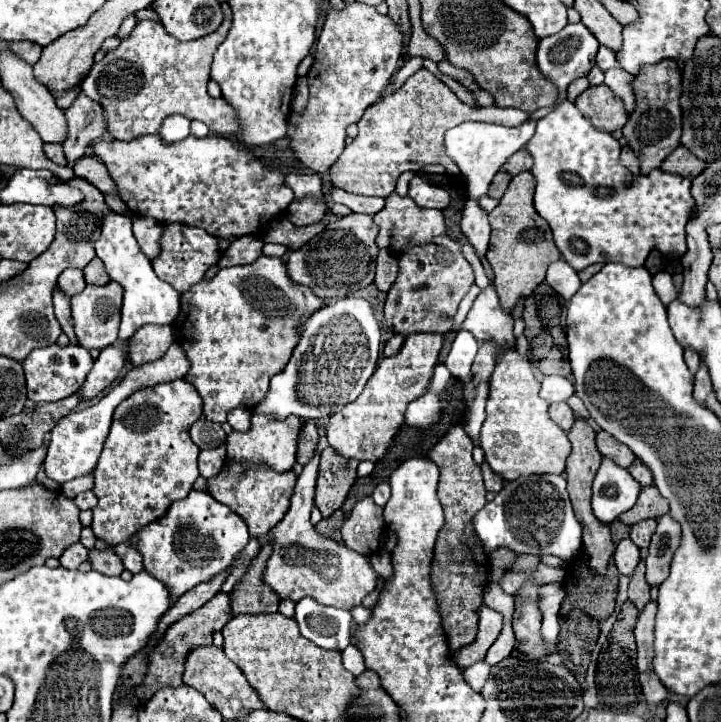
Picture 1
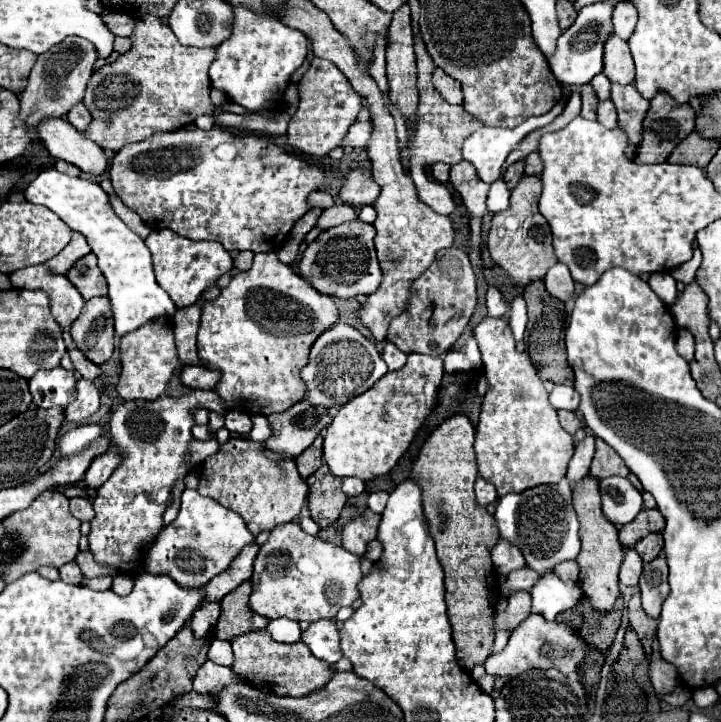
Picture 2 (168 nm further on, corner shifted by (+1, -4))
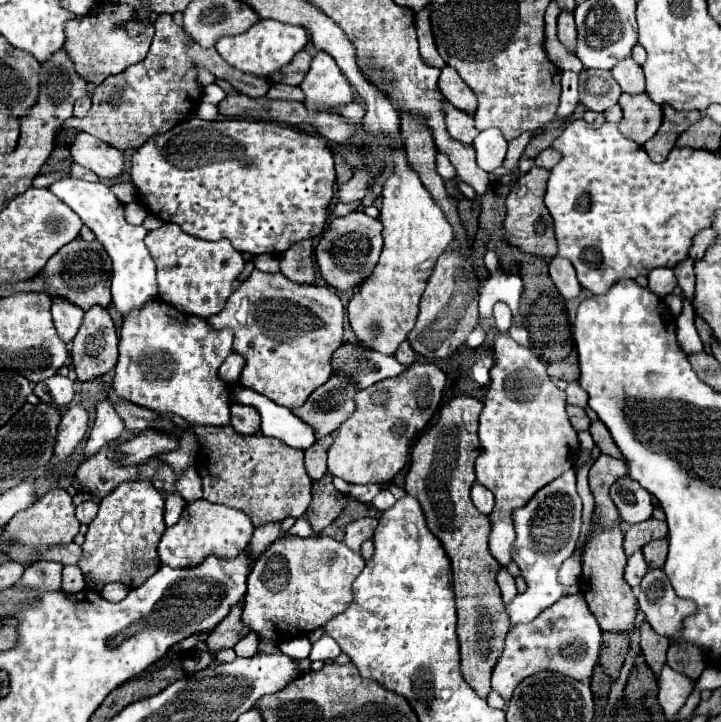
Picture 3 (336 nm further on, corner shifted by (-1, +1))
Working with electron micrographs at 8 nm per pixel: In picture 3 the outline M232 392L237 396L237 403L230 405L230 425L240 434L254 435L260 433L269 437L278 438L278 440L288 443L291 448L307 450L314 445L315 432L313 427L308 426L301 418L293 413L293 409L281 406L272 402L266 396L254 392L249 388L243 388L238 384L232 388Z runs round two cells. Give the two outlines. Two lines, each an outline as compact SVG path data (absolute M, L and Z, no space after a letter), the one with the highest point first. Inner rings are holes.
M238 384L232 388L237 396L237 403L250 406L260 415L260 434L278 438L288 443L291 448L307 450L314 445L315 432L301 418L293 413L293 409L272 402L266 396L254 392L249 388L243 388Z
M231 403L230 425L240 434L254 435L260 433L260 415L258 411L244 404Z

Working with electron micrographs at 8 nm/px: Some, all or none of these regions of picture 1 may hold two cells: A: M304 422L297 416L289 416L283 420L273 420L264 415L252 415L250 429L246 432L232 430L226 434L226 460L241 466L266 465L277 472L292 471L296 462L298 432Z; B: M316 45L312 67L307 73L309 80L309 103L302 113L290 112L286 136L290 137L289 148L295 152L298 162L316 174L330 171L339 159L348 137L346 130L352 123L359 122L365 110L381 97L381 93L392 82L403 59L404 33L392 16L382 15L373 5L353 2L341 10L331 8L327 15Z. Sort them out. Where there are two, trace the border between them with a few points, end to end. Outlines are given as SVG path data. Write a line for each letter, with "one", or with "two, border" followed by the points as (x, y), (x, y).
A: one
B: one

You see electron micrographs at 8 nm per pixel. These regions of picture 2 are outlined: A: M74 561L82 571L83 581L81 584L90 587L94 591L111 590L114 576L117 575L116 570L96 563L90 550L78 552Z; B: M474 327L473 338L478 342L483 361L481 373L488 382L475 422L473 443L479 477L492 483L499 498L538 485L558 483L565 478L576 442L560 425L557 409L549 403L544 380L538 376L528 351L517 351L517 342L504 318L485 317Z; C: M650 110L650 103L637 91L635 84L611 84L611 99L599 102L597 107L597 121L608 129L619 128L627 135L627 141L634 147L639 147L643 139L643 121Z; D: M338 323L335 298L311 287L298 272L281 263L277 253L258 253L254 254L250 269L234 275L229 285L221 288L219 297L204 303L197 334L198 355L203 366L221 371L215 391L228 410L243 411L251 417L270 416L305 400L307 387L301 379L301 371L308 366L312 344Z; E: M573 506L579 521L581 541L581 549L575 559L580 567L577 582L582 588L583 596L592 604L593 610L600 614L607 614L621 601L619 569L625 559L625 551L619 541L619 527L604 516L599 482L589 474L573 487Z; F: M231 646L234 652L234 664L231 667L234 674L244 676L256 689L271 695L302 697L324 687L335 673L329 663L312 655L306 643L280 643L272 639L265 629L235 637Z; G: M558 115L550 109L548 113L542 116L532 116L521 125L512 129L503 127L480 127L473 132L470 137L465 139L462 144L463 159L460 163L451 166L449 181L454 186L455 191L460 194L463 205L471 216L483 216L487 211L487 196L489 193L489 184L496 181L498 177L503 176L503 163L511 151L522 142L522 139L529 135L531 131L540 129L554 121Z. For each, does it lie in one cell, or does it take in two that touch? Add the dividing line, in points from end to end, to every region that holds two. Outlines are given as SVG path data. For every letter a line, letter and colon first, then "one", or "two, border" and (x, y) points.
A: two, border (113, 576), (104, 574), (91, 578), (85, 576), (83, 578)
B: one
C: two, border (611, 99), (616, 112), (617, 127)
D: one
E: one
F: one
G: two, border (463, 159), (466, 159), (475, 168), (476, 173), (488, 184)

